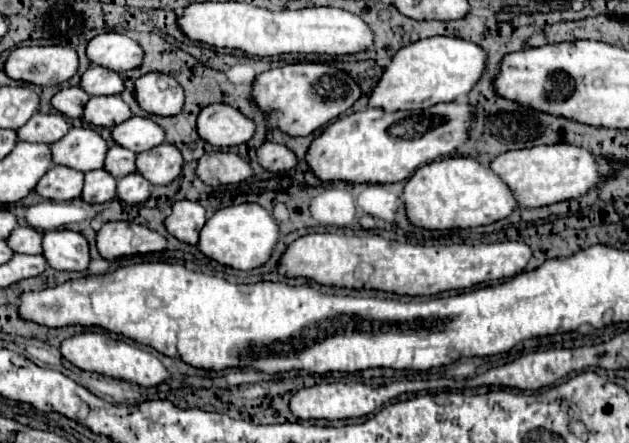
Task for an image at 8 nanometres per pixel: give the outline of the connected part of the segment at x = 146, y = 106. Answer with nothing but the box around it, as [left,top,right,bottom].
[135,74,185,116]

